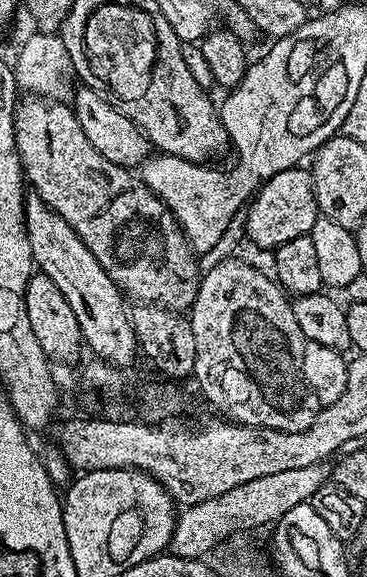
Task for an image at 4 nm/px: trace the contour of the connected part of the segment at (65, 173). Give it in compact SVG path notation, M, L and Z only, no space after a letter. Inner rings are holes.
M21 97L16 103L16 147L27 185L36 189L33 190L35 197L58 212L58 216L78 232L82 244L94 252L94 260L106 268L106 276L114 280L121 294L129 299L136 298L132 300L140 304L161 306L175 312L191 311L198 296L202 266L196 263L198 255L188 243L180 221L143 178L127 166L110 164L102 152L95 150L94 144L86 140L86 132L82 132L71 105L43 97Z

